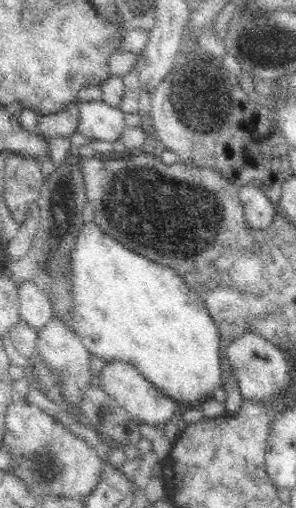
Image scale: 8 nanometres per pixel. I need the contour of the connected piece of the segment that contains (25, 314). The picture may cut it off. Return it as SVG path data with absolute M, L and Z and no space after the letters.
M30 279L16 285L19 320L23 320L36 331L40 330L50 319L53 319L49 298Z

